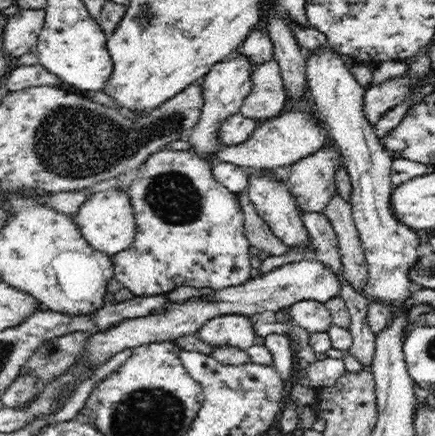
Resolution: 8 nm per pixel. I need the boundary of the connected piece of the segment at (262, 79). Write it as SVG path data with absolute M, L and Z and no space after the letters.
M272 58L254 66L251 93L243 100L239 113L258 122L278 117L287 110L288 100L279 64Z

